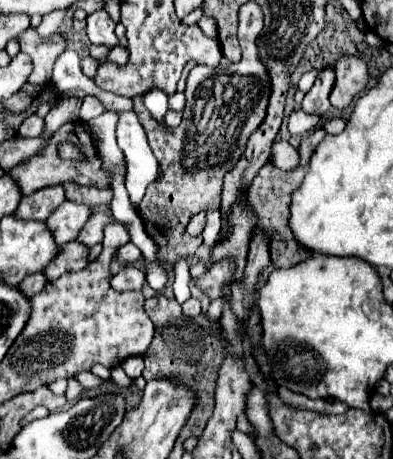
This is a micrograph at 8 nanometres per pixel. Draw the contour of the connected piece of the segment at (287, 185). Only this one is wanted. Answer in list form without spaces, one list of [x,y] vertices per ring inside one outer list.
[[[272,162],[264,164],[264,168],[258,172],[258,176],[254,178],[252,186],[248,188],[248,200],[252,200],[252,212],[256,212],[256,228],[252,232],[252,236],[256,234],[264,234],[268,236],[268,246],[270,246],[270,260],[276,268],[292,268],[304,260],[308,260],[310,256],[314,256],[314,252],[310,248],[304,248],[292,228],[290,228],[290,202],[292,202],[292,194],[294,190],[302,184],[306,170],[298,168],[298,170],[280,170],[276,168]]]

